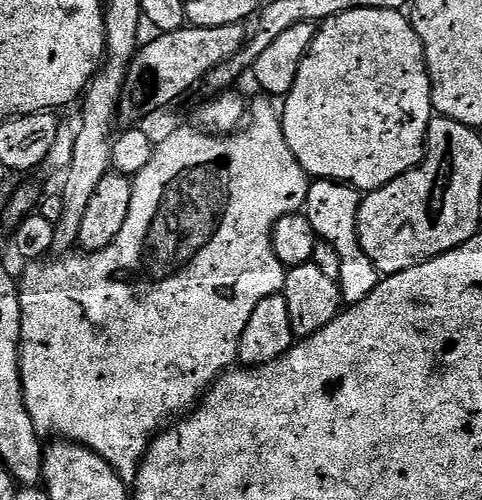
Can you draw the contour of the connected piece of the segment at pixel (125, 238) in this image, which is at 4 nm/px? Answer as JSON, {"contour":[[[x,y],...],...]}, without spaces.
{"contour":[[[259,97],[250,102],[248,131],[246,126],[243,132],[221,136],[191,128],[192,130],[176,130],[173,134],[166,135],[161,142],[157,141],[149,163],[132,178],[132,195],[130,208],[126,212],[126,224],[122,224],[122,232],[118,232],[116,239],[105,250],[93,254],[80,252],[77,253],[77,258],[64,256],[56,260],[60,262],[48,260],[43,264],[28,264],[23,267],[24,275],[19,275],[22,304],[20,375],[24,403],[30,412],[30,420],[34,420],[34,428],[41,436],[56,434],[52,436],[66,442],[79,442],[81,446],[90,448],[95,454],[102,456],[102,460],[106,460],[110,468],[116,470],[117,476],[125,484],[135,483],[140,462],[153,438],[177,416],[191,411],[198,400],[208,393],[208,387],[221,374],[237,365],[242,332],[246,332],[246,323],[250,321],[254,308],[258,308],[258,304],[266,300],[266,296],[274,296],[283,291],[286,268],[278,260],[272,247],[272,229],[278,220],[282,220],[282,216],[303,211],[304,202],[308,198],[310,176],[302,168],[302,164],[298,164],[294,152],[290,152],[290,144],[286,144],[284,123],[277,107],[275,110],[268,103],[271,101],[267,97]]]}

